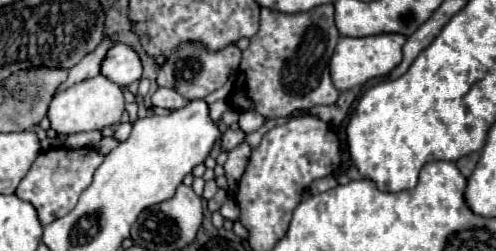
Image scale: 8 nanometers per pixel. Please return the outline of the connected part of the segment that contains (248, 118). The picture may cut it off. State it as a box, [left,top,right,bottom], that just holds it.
[239,110,265,134]

